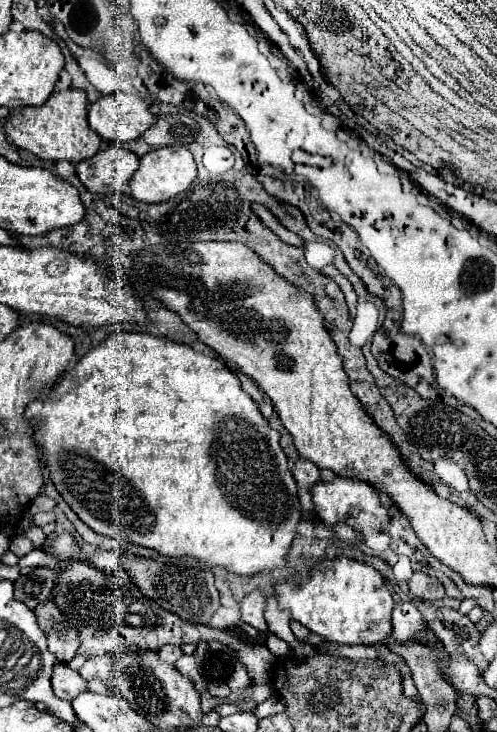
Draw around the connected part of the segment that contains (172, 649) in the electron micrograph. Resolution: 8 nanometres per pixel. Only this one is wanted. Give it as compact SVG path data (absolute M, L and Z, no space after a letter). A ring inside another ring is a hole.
M163 646L163 648L159 650L159 656L161 656L165 662L175 664L175 662L183 656L183 650L181 650L181 646Z

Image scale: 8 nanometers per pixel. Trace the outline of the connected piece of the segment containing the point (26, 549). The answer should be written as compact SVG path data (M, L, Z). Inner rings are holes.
M15 536L15 538L11 538L11 548L9 548L17 558L23 558L25 554L29 554L31 550L37 550L37 546L29 540L29 538L25 538L25 536Z

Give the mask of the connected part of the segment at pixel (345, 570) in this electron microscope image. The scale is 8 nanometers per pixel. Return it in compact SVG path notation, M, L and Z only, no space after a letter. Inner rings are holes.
M335 558L335 560L319 560L313 566L301 566L293 578L285 578L273 584L275 598L281 610L289 610L291 618L307 626L319 636L325 636L335 644L375 644L381 642L391 632L391 610L393 598L385 586L383 576L369 564L351 560L351 558Z

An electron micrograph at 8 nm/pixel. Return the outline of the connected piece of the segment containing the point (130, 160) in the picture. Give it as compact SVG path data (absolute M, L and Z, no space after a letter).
M107 146L75 168L79 180L91 192L125 192L131 174L139 168L139 158L121 146Z

